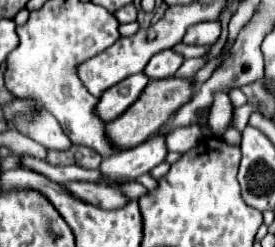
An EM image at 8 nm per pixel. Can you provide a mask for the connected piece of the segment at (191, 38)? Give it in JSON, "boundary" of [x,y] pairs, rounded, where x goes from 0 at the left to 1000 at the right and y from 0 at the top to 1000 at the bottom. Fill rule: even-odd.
{"boundary":[[[738,89],[738,97],[709,97],[680,121],[665,170],[673,178],[702,178],[702,186],[745,186],[745,178],[775,178],[796,154],[804,105],[796,89]]]}

